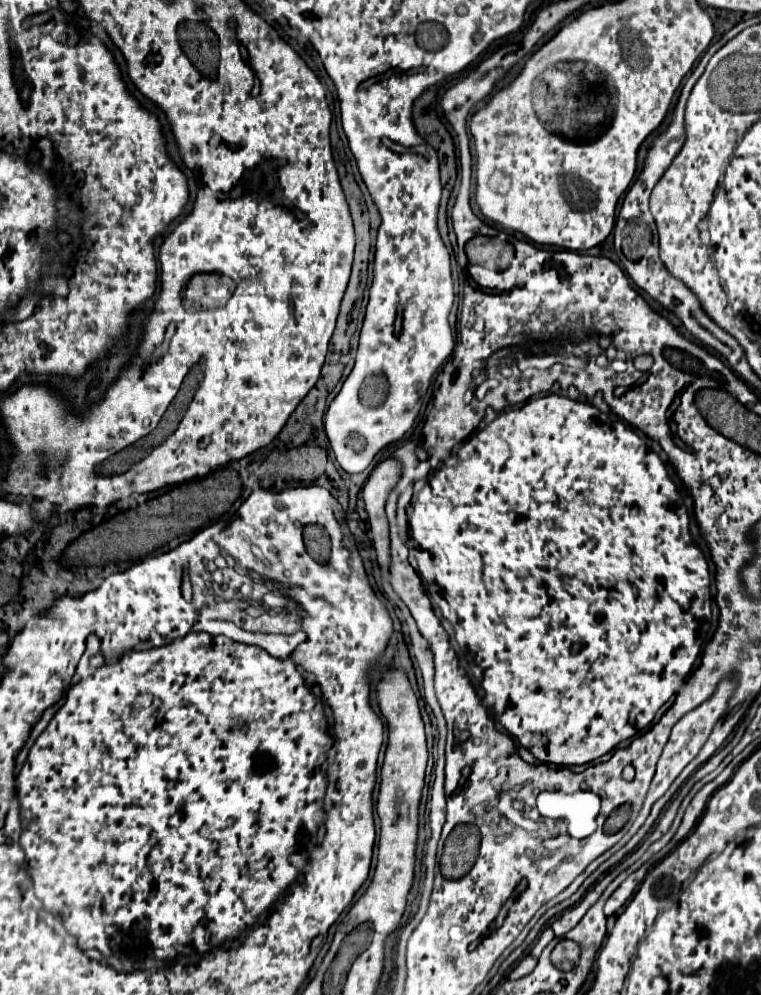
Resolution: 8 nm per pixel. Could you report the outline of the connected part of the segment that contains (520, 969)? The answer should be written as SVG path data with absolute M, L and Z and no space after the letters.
M527 955L527 957L521 959L519 965L509 973L509 979L519 979L519 977L529 975L529 973L535 969L535 965L537 965L537 959L535 959L533 955Z

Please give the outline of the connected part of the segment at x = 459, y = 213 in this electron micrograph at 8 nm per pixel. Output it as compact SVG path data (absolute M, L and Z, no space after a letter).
M461 187L459 195L457 195L457 203L451 211L451 219L453 219L453 229L457 231L457 241L459 245L465 245L471 235L481 233L481 235L493 235L493 229L471 211L471 203L469 203L469 187Z

